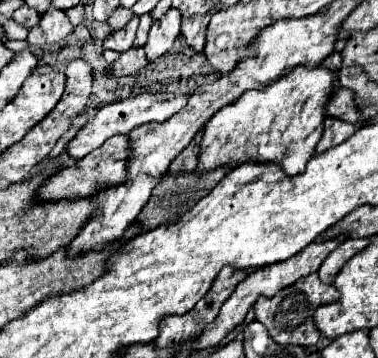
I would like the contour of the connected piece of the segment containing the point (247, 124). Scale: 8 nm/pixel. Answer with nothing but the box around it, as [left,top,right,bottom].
[197,67,335,177]

